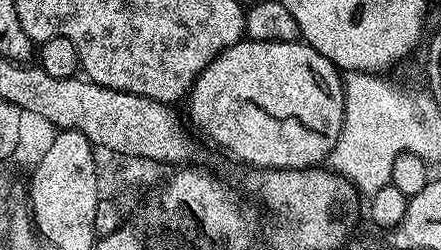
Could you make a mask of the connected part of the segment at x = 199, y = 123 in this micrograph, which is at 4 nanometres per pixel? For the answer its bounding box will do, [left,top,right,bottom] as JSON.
[188,39,346,169]

